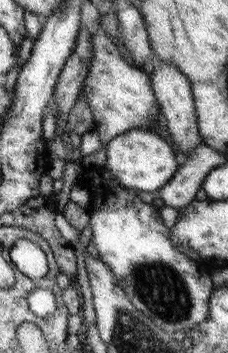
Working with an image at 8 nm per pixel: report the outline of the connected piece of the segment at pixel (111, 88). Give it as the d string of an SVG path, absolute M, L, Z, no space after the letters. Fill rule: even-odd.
M105 30L92 35L92 60L88 63L88 74L82 83L85 101L95 117L95 129L101 137L103 145L112 138L120 136L129 129L141 128L156 132L160 113L155 91L152 90L152 80L148 73L139 67L129 65L122 56L121 50L108 36Z

